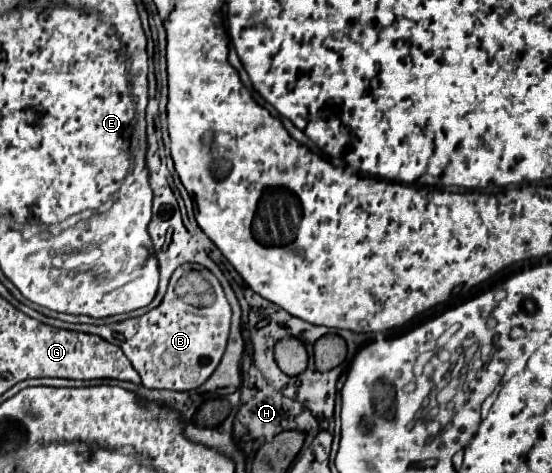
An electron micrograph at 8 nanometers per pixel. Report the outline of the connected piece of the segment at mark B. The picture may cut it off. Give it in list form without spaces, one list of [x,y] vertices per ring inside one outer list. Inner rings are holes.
[[[172,280],[160,306],[152,308],[144,316],[96,328],[84,324],[68,324],[66,328],[100,334],[110,344],[120,346],[128,356],[128,360],[132,362],[132,366],[136,368],[136,372],[140,374],[142,384],[146,388],[176,390],[176,392],[194,390],[210,378],[210,374],[216,370],[224,354],[232,312],[220,283],[214,283],[214,287],[210,288],[210,306],[186,304],[186,300],[178,296],[174,284],[176,282]]]

